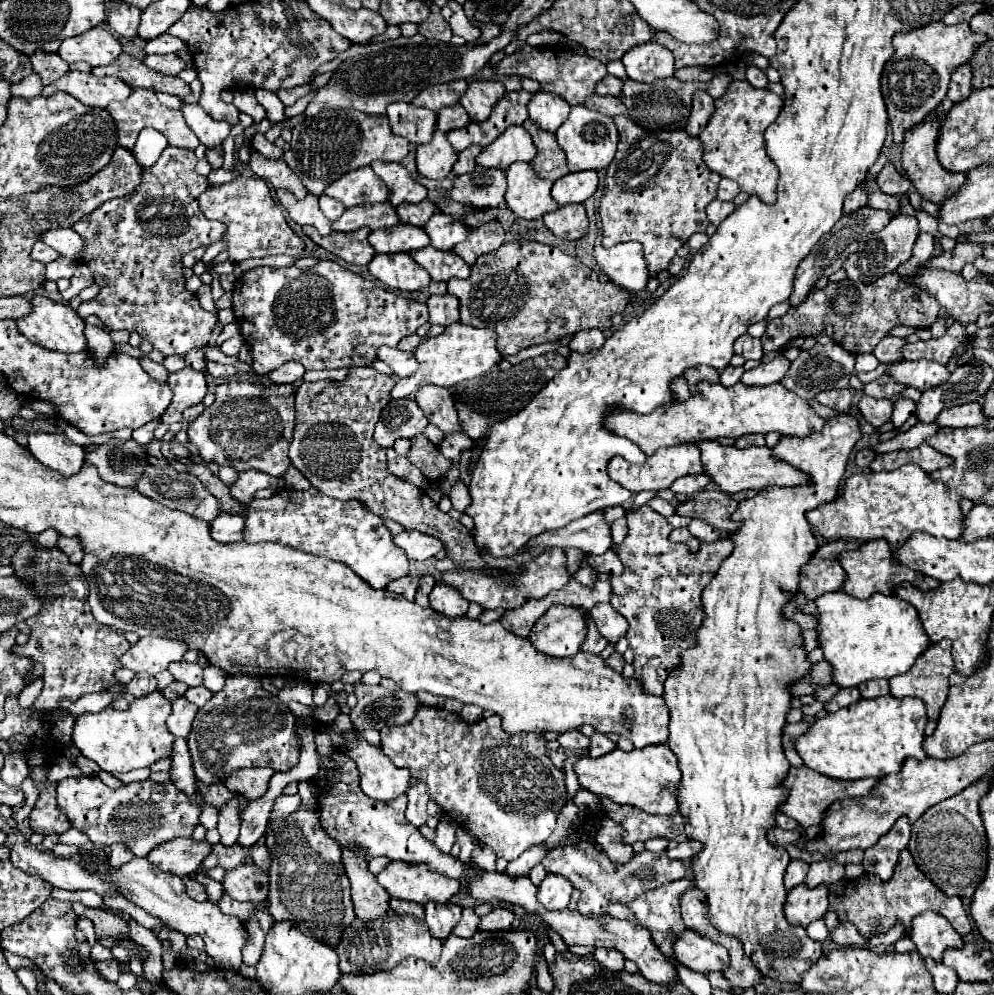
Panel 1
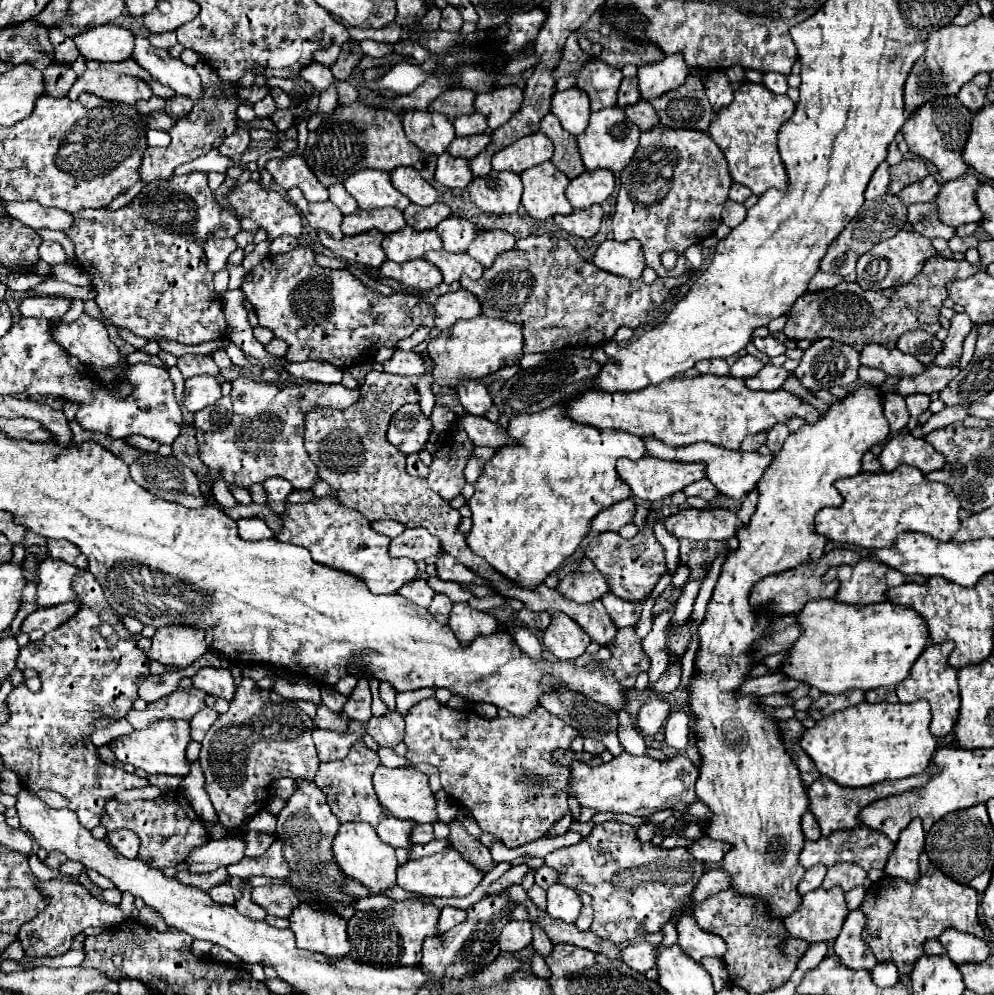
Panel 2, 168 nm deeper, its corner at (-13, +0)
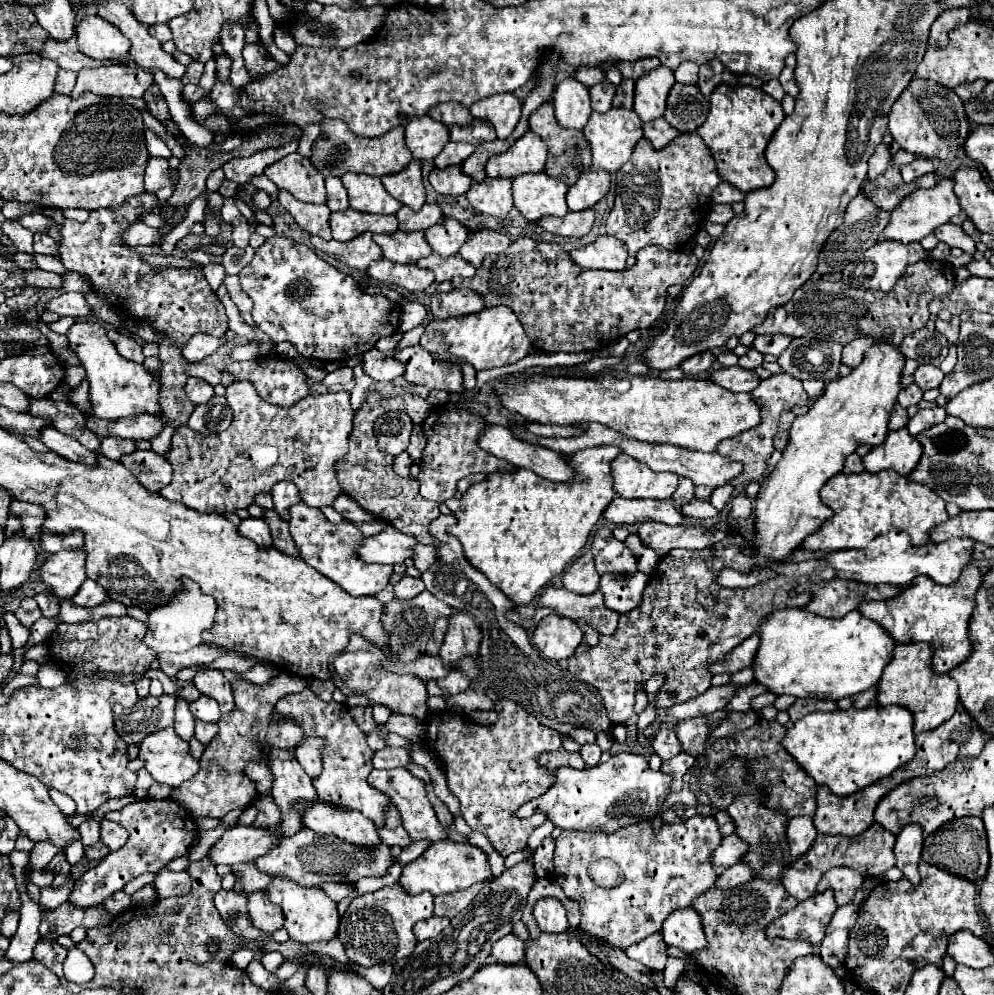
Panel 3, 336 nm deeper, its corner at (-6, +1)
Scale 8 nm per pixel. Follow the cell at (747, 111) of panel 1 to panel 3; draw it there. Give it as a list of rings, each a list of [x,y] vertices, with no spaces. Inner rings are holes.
[[[719,84],[711,98],[711,110],[707,120],[697,128],[697,134],[705,140],[711,156],[715,158],[721,180],[733,184],[741,192],[771,186],[775,180],[773,168],[765,160],[765,146],[773,132],[781,126],[785,112],[777,100],[765,96],[761,88],[753,86],[729,86]]]

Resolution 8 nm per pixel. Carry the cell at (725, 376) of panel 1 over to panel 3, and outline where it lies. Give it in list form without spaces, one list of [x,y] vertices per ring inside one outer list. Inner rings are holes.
[[[753,346],[747,350],[747,354],[743,354],[743,356],[739,358],[739,366],[741,366],[741,368],[747,368],[747,370],[753,370],[753,368],[761,366],[761,362],[763,362],[763,354],[757,352]]]

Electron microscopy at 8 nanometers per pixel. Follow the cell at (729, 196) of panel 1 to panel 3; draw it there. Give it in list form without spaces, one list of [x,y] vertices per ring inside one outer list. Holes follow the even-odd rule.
[[[721,182],[713,192],[711,192],[711,200],[713,202],[721,202],[721,204],[733,204],[733,202],[743,202],[743,192],[737,190],[735,186],[731,186],[729,182]]]

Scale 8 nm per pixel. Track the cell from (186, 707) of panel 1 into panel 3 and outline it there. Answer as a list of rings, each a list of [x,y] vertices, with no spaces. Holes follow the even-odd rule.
[[[195,720],[195,738],[203,746],[209,746],[209,742],[213,740],[215,734],[217,734],[217,724],[209,724],[209,722],[203,722],[203,720]]]

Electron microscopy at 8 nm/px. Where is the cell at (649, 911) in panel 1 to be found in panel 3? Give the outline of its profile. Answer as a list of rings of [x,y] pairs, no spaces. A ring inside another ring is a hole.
[[[735,864],[733,868],[725,868],[721,870],[719,878],[717,878],[717,888],[733,888],[739,884],[745,884],[749,880],[753,880],[757,874],[747,866],[747,864]]]

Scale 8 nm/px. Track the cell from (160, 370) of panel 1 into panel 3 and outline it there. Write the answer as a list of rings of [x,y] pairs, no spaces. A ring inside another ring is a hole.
[[[109,330],[109,338],[123,358],[127,358],[131,362],[139,362],[139,364],[145,360],[145,356],[141,354],[141,346],[131,336],[123,336],[117,330]]]

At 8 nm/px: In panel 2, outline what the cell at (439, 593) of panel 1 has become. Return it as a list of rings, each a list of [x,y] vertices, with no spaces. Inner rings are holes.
[[[454,603],[450,621],[448,625],[452,627],[454,635],[462,645],[468,645],[480,635],[490,635],[492,631],[498,629],[498,621],[482,611],[472,609],[468,603]]]

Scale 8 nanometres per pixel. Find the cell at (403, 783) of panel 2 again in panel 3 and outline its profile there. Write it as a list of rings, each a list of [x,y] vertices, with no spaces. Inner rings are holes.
[[[393,768],[393,770],[373,770],[367,778],[367,782],[385,792],[393,804],[399,808],[401,812],[401,818],[403,818],[403,824],[405,824],[405,830],[409,832],[411,840],[429,840],[429,842],[441,842],[441,840],[447,840],[447,832],[445,828],[441,826],[441,822],[437,820],[435,816],[435,810],[431,806],[431,802],[427,800],[427,792],[425,792],[425,784],[417,778],[413,778],[405,768]]]

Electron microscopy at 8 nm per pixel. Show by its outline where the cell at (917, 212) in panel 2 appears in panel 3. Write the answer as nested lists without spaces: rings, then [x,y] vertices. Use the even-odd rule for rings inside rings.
[[[947,222],[945,226],[941,226],[937,232],[935,232],[935,236],[941,240],[941,242],[945,242],[947,246],[951,246],[951,248],[961,248],[965,254],[975,254],[975,242],[973,242],[973,238],[971,236],[967,236],[963,230],[961,230],[961,226],[955,226],[955,224],[951,224],[951,222]]]

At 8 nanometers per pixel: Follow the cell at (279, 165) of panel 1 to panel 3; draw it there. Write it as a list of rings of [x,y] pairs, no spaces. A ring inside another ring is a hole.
[[[289,154],[265,168],[265,176],[277,184],[279,190],[291,192],[301,202],[325,204],[325,182],[321,172],[301,154]]]

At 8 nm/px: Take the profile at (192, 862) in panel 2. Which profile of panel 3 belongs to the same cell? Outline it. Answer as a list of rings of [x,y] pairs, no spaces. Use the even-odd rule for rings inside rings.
[[[233,826],[229,828],[223,838],[211,848],[209,858],[215,864],[241,864],[241,862],[255,862],[257,858],[265,856],[273,848],[277,848],[283,840],[283,834],[269,828],[257,826]]]

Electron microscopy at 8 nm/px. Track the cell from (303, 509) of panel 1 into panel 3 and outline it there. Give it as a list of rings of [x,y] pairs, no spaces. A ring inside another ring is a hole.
[[[305,502],[295,504],[291,510],[291,536],[299,550],[303,550],[303,560],[317,568],[321,574],[331,578],[335,584],[339,584],[347,594],[351,596],[373,596],[379,590],[383,590],[393,574],[393,566],[385,564],[361,564],[357,556],[353,556],[353,544],[361,540],[361,532],[353,522],[341,522],[333,524],[329,522],[317,508],[305,506]]]

